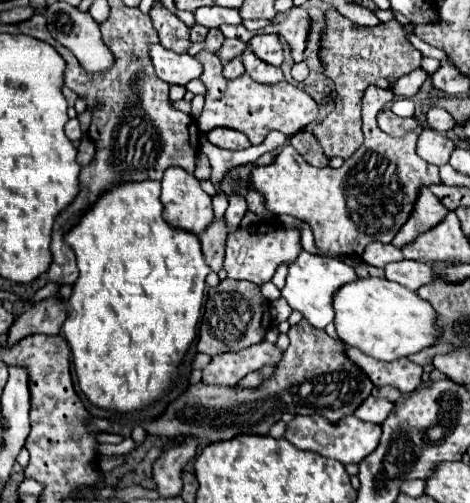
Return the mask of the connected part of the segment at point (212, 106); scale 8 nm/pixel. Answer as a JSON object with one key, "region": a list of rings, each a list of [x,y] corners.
{"region":[[[202,49],[198,55],[198,61],[204,65],[204,73],[200,81],[206,85],[206,105],[198,117],[200,131],[207,133],[215,127],[226,127],[242,131],[248,135],[252,145],[260,145],[268,131],[276,129],[284,133],[286,137],[292,137],[306,125],[310,125],[318,115],[318,105],[314,99],[300,87],[280,81],[276,85],[260,85],[252,81],[246,73],[238,79],[224,79],[222,75],[222,63],[216,57],[216,53]]]}

